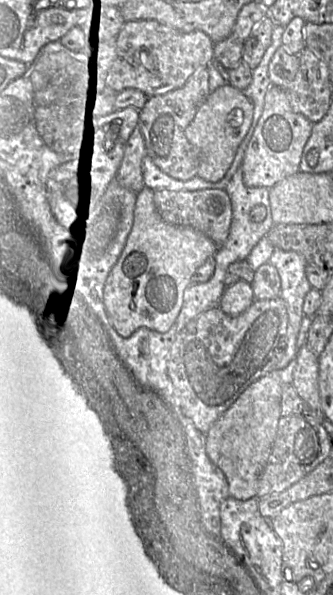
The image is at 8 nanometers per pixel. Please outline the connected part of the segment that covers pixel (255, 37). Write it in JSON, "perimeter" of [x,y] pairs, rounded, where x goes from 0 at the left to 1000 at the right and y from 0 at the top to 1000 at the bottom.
{"perimeter":[[[799,27],[760,47],[736,67],[727,104],[754,118],[781,108],[799,84],[814,76],[823,44],[823,37]]]}

